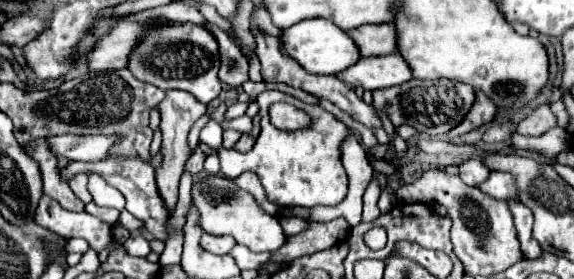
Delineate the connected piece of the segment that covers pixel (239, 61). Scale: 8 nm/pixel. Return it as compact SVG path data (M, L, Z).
M206 22L206 28L214 32L214 36L218 38L220 44L220 58L222 58L222 66L220 66L220 80L230 84L230 86L242 86L242 82L248 80L248 62L242 56L242 52L238 50L238 46L216 26Z

